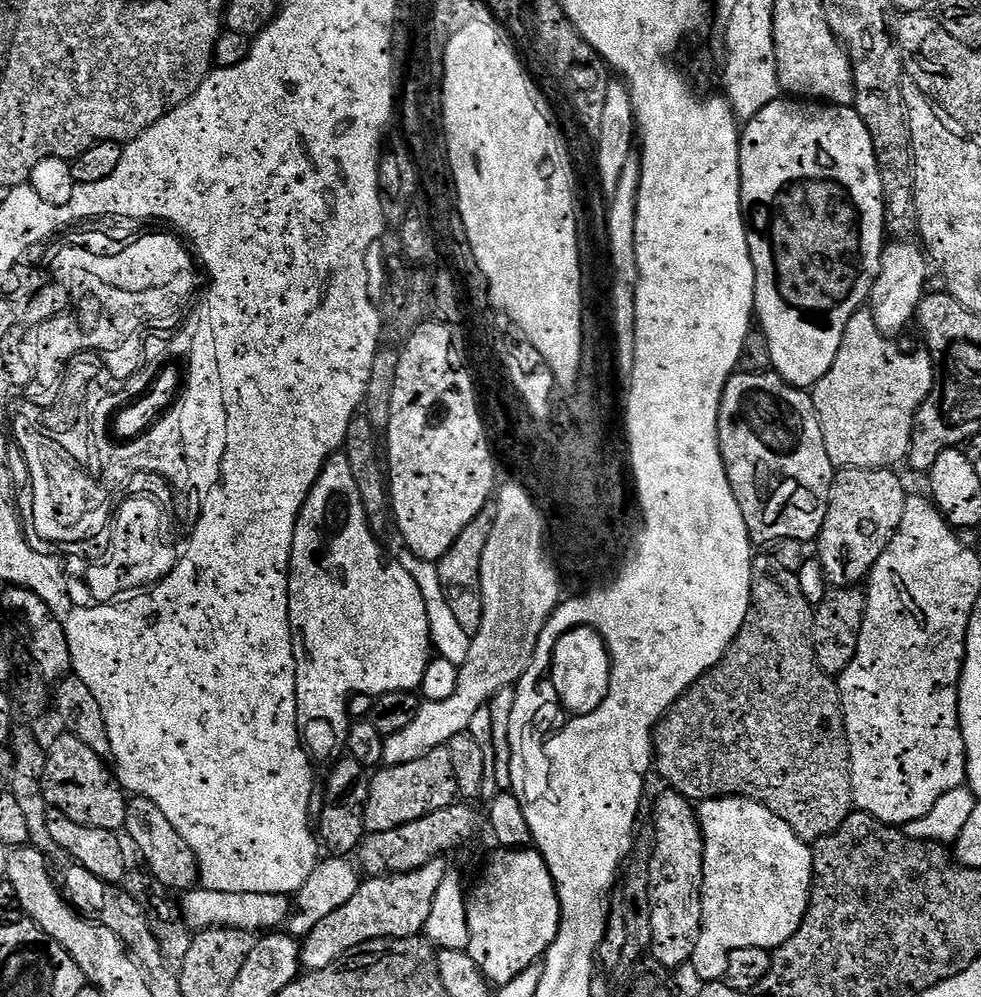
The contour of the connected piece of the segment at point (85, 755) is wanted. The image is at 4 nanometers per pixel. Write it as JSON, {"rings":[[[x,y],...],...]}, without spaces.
{"rings":[[[61,735],[46,748],[45,776],[41,782],[41,790],[49,808],[62,810],[66,818],[71,818],[81,826],[119,833],[126,822],[129,797],[120,787],[115,771],[109,765],[107,768],[104,765],[105,757],[86,746],[81,738]]]}

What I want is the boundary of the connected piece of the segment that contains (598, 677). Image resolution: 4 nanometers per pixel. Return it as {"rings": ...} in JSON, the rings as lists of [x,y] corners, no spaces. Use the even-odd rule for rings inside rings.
{"rings":[[[575,627],[554,642],[550,656],[548,683],[555,690],[563,709],[569,715],[586,717],[592,714],[605,701],[609,693],[612,659],[605,640],[593,627]]]}

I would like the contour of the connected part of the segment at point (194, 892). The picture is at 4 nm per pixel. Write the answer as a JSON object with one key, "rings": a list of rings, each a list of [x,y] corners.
{"rings":[[[197,886],[182,896],[182,915],[185,924],[193,930],[205,928],[233,928],[253,934],[268,934],[287,925],[294,904],[282,894],[258,894],[257,892],[219,892]]]}

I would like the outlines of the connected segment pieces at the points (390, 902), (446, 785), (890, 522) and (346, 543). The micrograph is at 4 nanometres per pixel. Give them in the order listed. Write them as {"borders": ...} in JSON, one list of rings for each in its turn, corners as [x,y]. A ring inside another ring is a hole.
{"borders":[[[[444,858],[431,860],[426,862],[426,866],[413,872],[398,872],[394,876],[373,876],[365,879],[354,898],[346,902],[346,906],[322,918],[322,922],[318,922],[318,926],[314,926],[314,930],[310,930],[310,934],[303,937],[300,950],[301,965],[308,972],[326,970],[326,966],[338,962],[347,952],[355,952],[358,945],[371,940],[397,940],[407,936],[420,936],[430,918],[430,910],[434,910],[434,894],[438,894],[438,886],[442,886],[442,882],[450,874],[448,862]]],[[[447,746],[430,750],[430,754],[422,754],[422,758],[414,758],[414,762],[381,767],[368,781],[365,833],[406,826],[406,822],[414,822],[434,810],[442,810],[457,800],[454,766]]],[[[842,468],[835,473],[832,493],[818,537],[818,559],[832,588],[851,588],[867,581],[882,550],[902,522],[904,484],[886,468]]],[[[343,454],[331,456],[324,463],[320,476],[314,482],[310,494],[300,511],[298,522],[294,526],[294,542],[292,543],[292,561],[288,567],[288,613],[292,627],[292,649],[296,659],[296,709],[298,710],[298,726],[300,738],[304,741],[305,749],[310,753],[313,761],[331,761],[345,751],[348,743],[348,700],[357,692],[364,692],[367,696],[385,696],[388,692],[416,692],[422,678],[426,674],[426,666],[433,659],[434,649],[430,634],[430,624],[427,621],[426,604],[418,583],[402,568],[391,555],[384,553],[379,544],[377,533],[368,525],[368,515],[362,506],[362,494],[358,494],[358,482],[354,482],[354,470],[350,470],[350,462]]]]}

